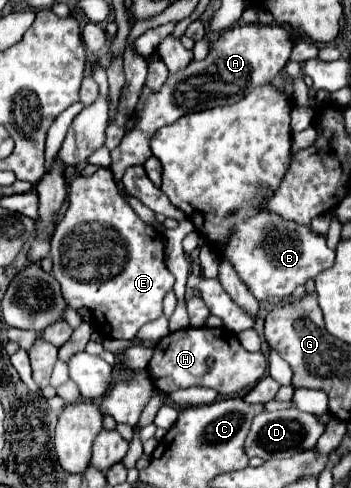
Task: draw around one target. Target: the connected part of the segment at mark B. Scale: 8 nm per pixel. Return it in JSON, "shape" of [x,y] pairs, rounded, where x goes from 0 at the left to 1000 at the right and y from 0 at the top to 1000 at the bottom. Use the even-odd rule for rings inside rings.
{"shape":[[[761,172],[738,176],[670,213],[527,234],[504,250],[447,266],[447,275],[430,283],[430,311],[459,328],[464,340],[464,398],[556,459],[578,484],[590,484],[601,500],[613,500],[618,516],[670,545],[675,561],[732,615],[829,607],[852,582],[897,570],[915,553],[943,549],[954,537],[954,516],[932,504],[926,488],[886,475],[880,463],[812,455],[789,439],[744,430],[766,410],[766,398],[795,381],[829,332],[829,225],[829,197]]]}

